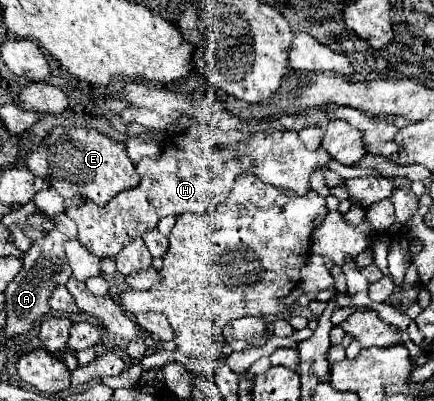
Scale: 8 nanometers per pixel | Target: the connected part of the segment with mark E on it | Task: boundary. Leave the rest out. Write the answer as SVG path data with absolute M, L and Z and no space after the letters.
M54 128L50 130L40 146L24 156L24 164L34 176L46 178L58 194L64 198L82 196L98 206L104 206L118 192L128 190L140 182L140 176L130 162L122 142L116 142L96 130L82 128Z

